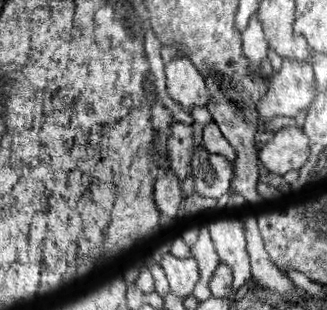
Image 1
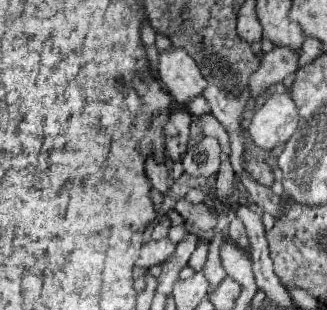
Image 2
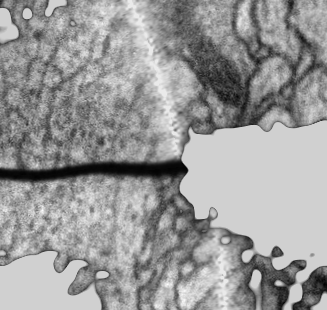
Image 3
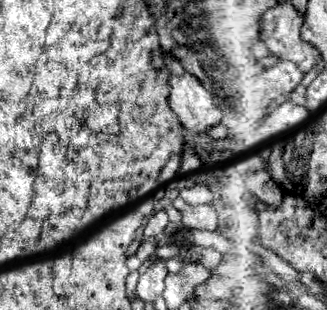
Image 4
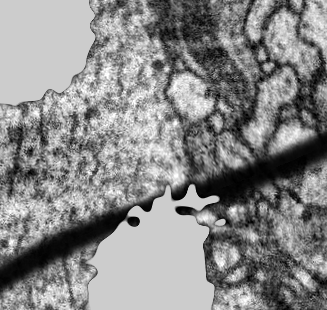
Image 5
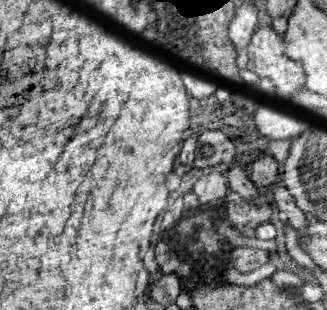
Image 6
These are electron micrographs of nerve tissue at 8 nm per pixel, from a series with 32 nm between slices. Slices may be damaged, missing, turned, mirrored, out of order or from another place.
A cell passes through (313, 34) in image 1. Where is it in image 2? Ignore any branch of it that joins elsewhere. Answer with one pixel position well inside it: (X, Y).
(321, 4)

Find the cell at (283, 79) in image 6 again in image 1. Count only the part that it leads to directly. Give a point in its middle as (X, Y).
(277, 13)

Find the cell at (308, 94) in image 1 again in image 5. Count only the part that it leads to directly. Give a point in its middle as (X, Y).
(286, 84)

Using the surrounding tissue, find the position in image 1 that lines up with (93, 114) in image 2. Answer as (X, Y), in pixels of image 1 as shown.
(102, 135)

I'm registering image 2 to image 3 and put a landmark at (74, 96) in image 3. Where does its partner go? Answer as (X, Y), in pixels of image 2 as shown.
(73, 76)

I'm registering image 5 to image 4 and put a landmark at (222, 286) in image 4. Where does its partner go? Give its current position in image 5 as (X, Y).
(217, 276)

